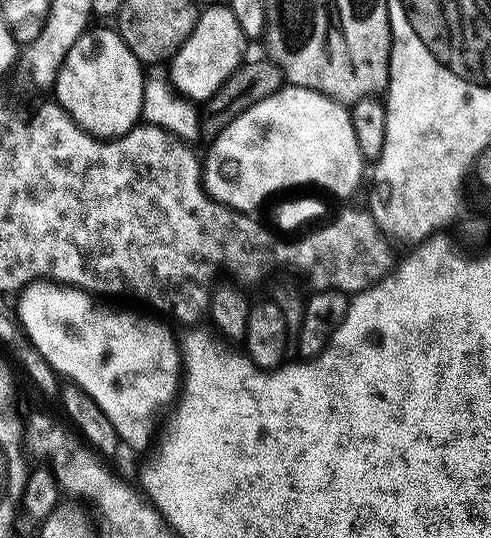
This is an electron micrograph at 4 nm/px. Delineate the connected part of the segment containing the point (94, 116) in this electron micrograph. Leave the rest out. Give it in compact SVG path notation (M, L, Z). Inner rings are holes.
M111 26L85 31L62 61L54 84L55 102L84 131L97 139L116 139L141 122L145 68Z

